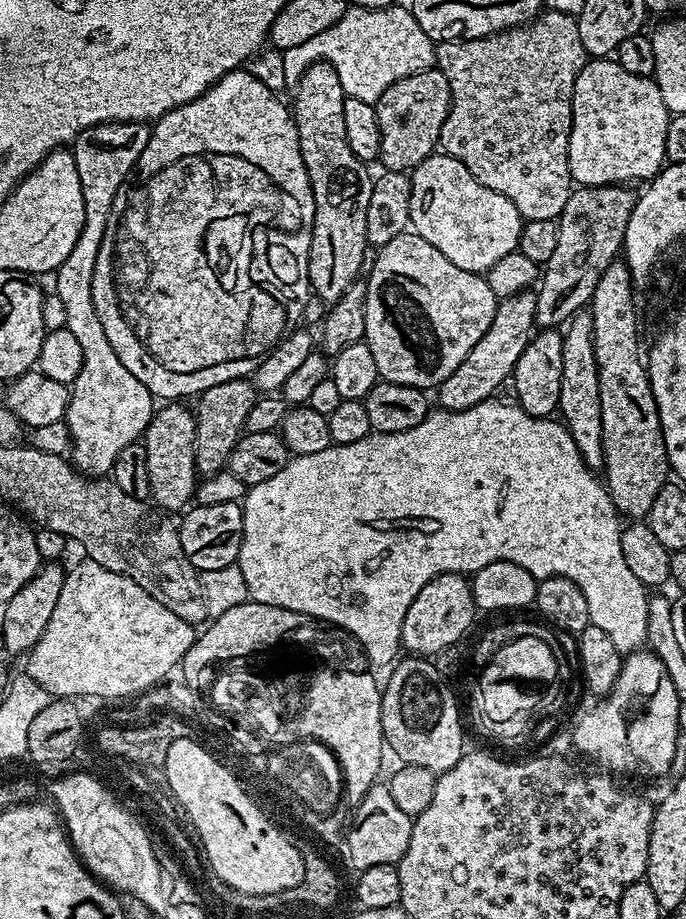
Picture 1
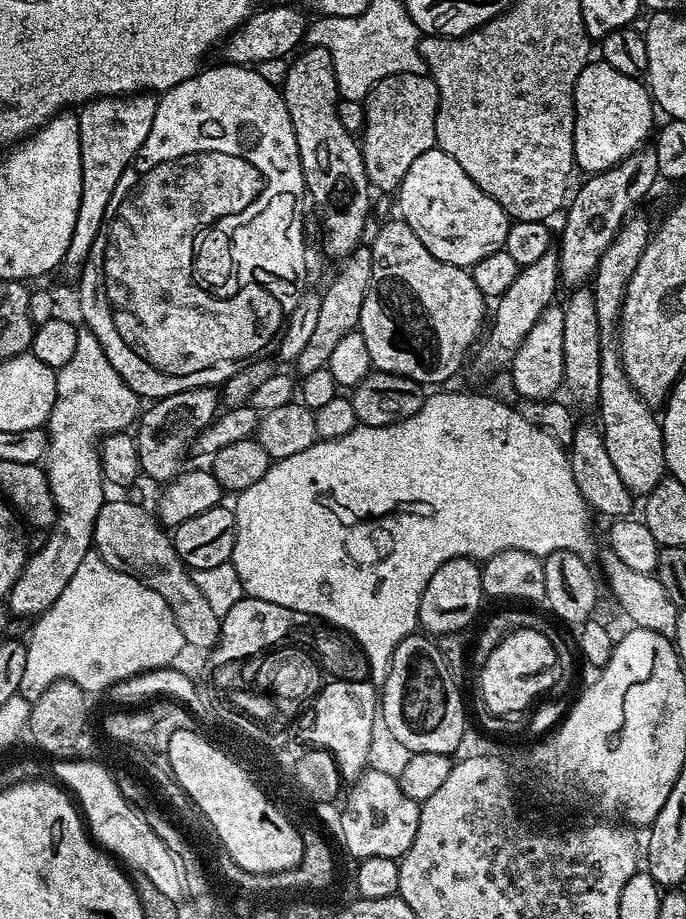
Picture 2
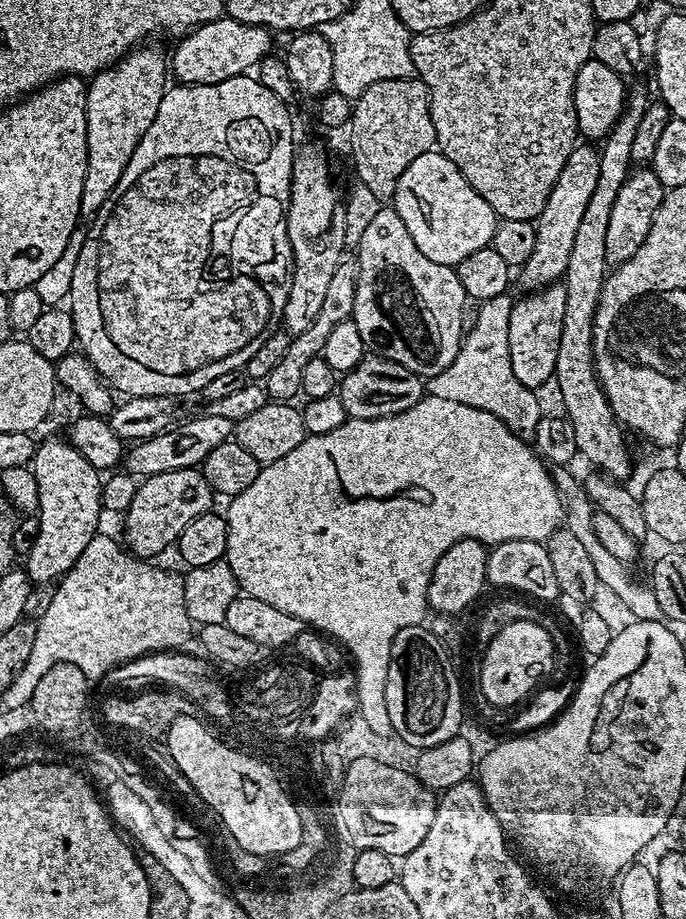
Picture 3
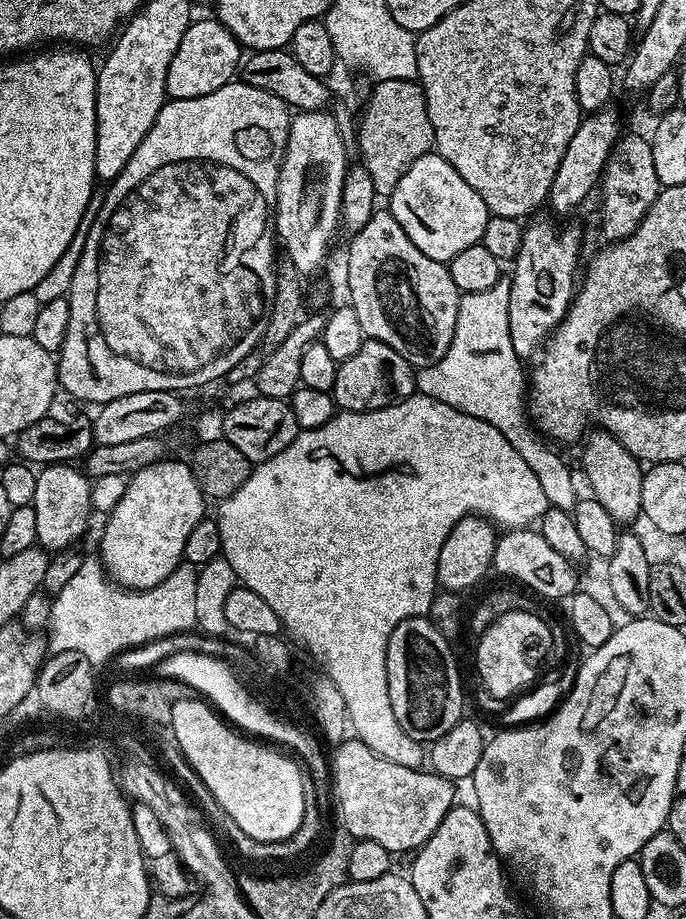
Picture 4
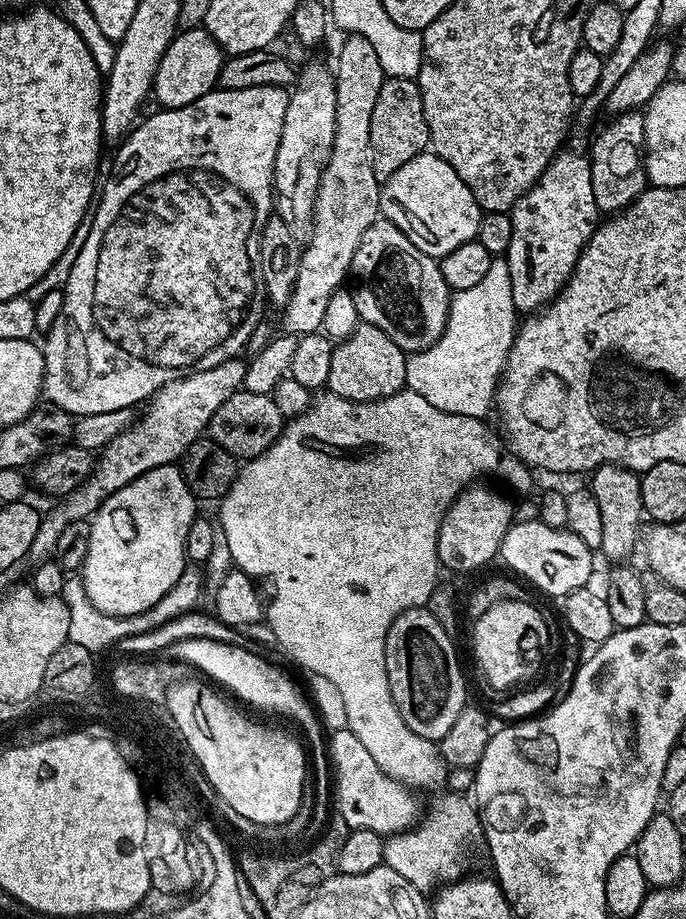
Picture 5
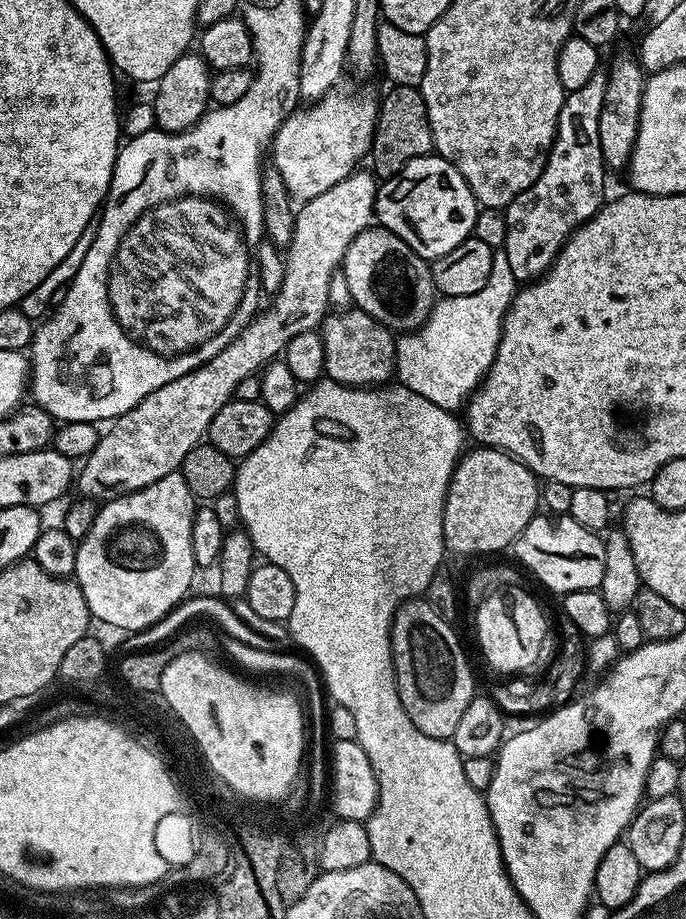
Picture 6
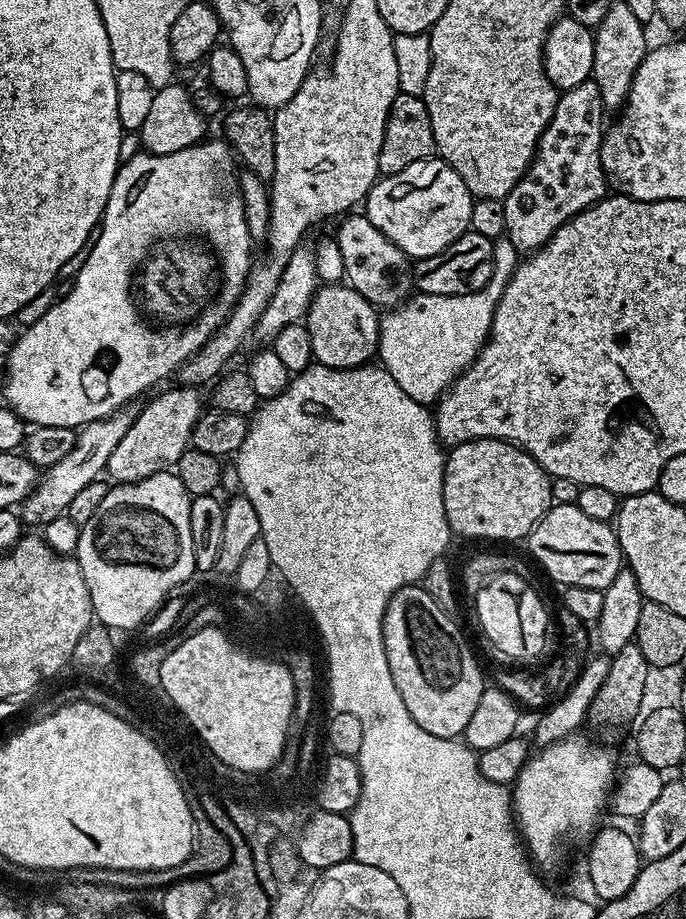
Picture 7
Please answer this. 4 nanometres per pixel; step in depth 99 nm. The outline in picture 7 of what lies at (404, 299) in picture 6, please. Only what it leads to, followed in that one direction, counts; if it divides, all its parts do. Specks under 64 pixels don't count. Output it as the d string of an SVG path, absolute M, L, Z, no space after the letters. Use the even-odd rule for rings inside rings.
M348 214L339 221L340 229L334 232L334 238L338 242L338 246L342 250L342 262L344 263L344 274L347 283L358 294L362 294L362 298L366 298L377 309L391 310L404 303L413 295L413 265L410 263L410 257L402 251L398 246L394 246L394 242L390 242L386 238L386 234L382 234L382 230L378 230L378 226L374 226L374 222L370 222L367 215Z

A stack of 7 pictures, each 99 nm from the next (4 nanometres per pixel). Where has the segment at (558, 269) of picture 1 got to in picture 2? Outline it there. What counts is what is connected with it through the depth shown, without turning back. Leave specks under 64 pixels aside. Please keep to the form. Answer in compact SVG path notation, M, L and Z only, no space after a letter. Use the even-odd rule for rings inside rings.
M645 146L622 158L613 168L587 177L580 189L571 193L566 204L564 229L560 232L560 281L568 290L587 285L598 266L598 258L614 242L624 221L637 211L636 208L648 196L648 191L661 179L658 170L658 154L655 147ZM576 192L576 193L575 193ZM568 212L568 213L567 213Z

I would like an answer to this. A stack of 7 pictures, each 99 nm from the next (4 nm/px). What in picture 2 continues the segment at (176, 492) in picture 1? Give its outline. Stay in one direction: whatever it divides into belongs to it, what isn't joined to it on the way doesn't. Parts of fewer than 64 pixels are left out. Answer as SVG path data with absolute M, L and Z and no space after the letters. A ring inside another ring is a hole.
M198 386L178 390L178 394L161 396L141 411L134 428L141 473L152 480L167 482L185 471L184 459L193 451L196 439L216 419L221 409L221 389L216 386Z

